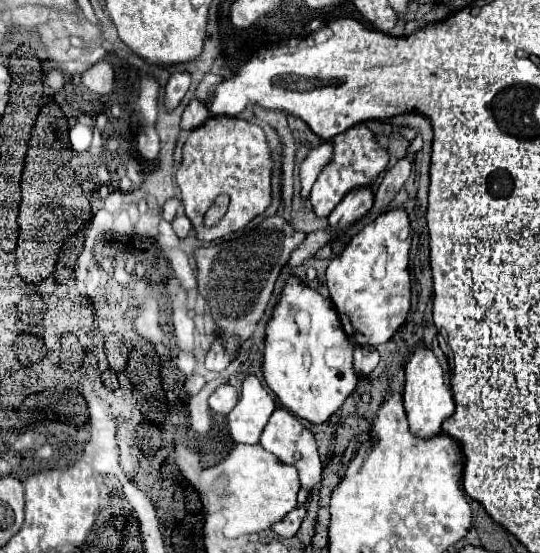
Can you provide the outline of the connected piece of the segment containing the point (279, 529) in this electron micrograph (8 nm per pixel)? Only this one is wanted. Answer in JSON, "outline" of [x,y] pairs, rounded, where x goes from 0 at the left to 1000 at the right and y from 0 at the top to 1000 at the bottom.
{"outline":[[[570,899],[570,906],[567,906],[559,917],[548,917],[544,924],[537,924],[537,928],[533,928],[522,942],[515,942],[504,957],[507,957],[519,971],[544,971],[544,967],[548,967],[548,960],[556,957],[559,939],[567,935],[570,910],[574,910],[574,899]]]}

